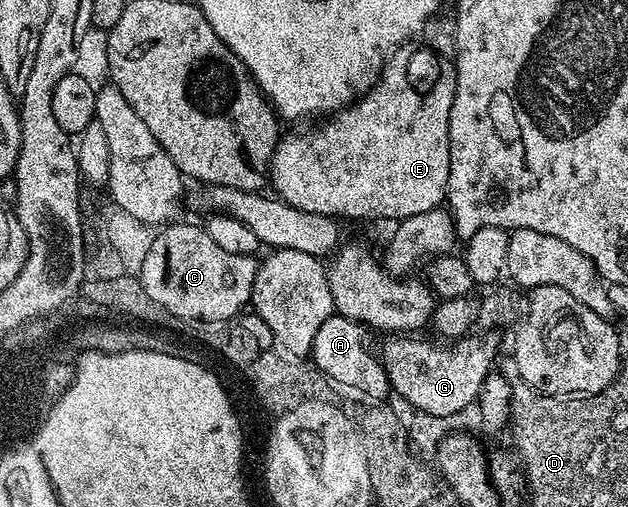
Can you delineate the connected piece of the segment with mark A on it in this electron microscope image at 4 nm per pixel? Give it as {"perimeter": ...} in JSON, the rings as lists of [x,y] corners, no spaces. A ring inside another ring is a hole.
{"perimeter":[[[337,313],[330,315],[316,332],[316,341],[310,350],[312,362],[337,386],[350,385],[369,397],[385,400],[391,394],[388,373],[381,358],[375,352],[374,355],[370,352],[366,334],[368,331],[363,324]]]}

